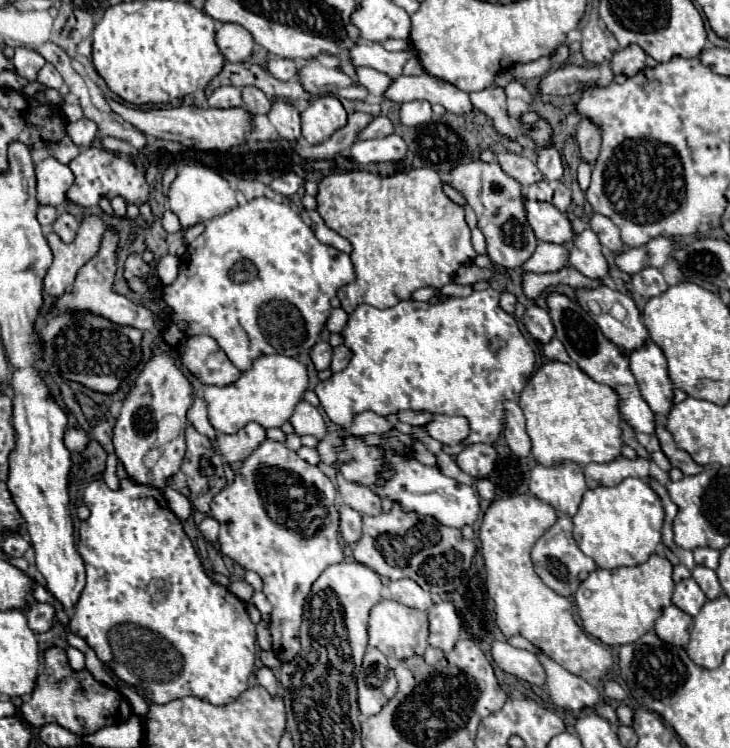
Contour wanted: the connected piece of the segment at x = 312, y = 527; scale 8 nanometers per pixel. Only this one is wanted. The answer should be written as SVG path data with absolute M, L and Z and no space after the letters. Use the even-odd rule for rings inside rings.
M265 439L245 461L235 481L227 485L213 501L211 515L221 523L219 551L231 557L247 571L255 571L263 579L263 593L273 605L269 631L273 637L273 651L279 661L293 661L299 653L299 627L303 619L305 597L311 585L327 569L327 565L343 561L343 549L339 545L339 511L335 505L335 485L323 475L315 465L303 461L295 451L287 449L283 443Z

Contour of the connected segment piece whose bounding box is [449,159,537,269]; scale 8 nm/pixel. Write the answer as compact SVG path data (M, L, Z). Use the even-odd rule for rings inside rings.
M481 159L461 163L455 169L451 169L451 181L449 185L459 191L467 205L475 211L479 219L479 229L487 239L487 255L493 263L499 263L507 269L517 269L527 261L537 247L537 237L527 223L525 215L525 195L523 187L517 179L509 177L497 161L485 163Z

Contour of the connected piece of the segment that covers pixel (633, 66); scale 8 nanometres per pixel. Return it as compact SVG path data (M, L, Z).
M629 45L625 49L619 49L613 53L613 59L611 59L611 69L615 75L635 75L639 73L643 67L645 67L645 51L639 47L639 45Z

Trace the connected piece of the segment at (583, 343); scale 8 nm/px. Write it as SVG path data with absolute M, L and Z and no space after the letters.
M551 293L547 299L549 305L549 315L555 325L555 337L565 345L571 361L579 365L581 371L585 371L591 379L597 383L609 385L617 395L619 395L619 411L623 419L631 425L649 425L653 421L653 411L645 403L645 399L639 393L637 381L629 369L629 357L623 349L619 349L615 343L611 343L607 337L603 337L601 329L591 321L589 313L583 311L575 301L571 301L565 295Z

